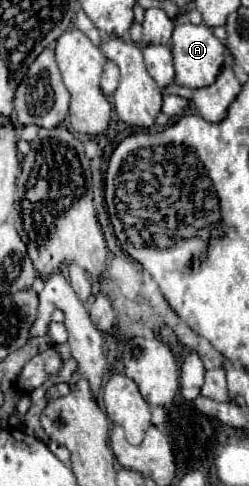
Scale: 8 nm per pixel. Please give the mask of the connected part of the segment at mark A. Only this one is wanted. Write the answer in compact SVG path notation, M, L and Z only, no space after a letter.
M193 23L175 25L173 39L171 39L171 51L173 51L173 59L175 59L175 81L189 89L207 87L213 81L217 81L217 77L227 61L225 43L219 41L207 25L193 25Z

